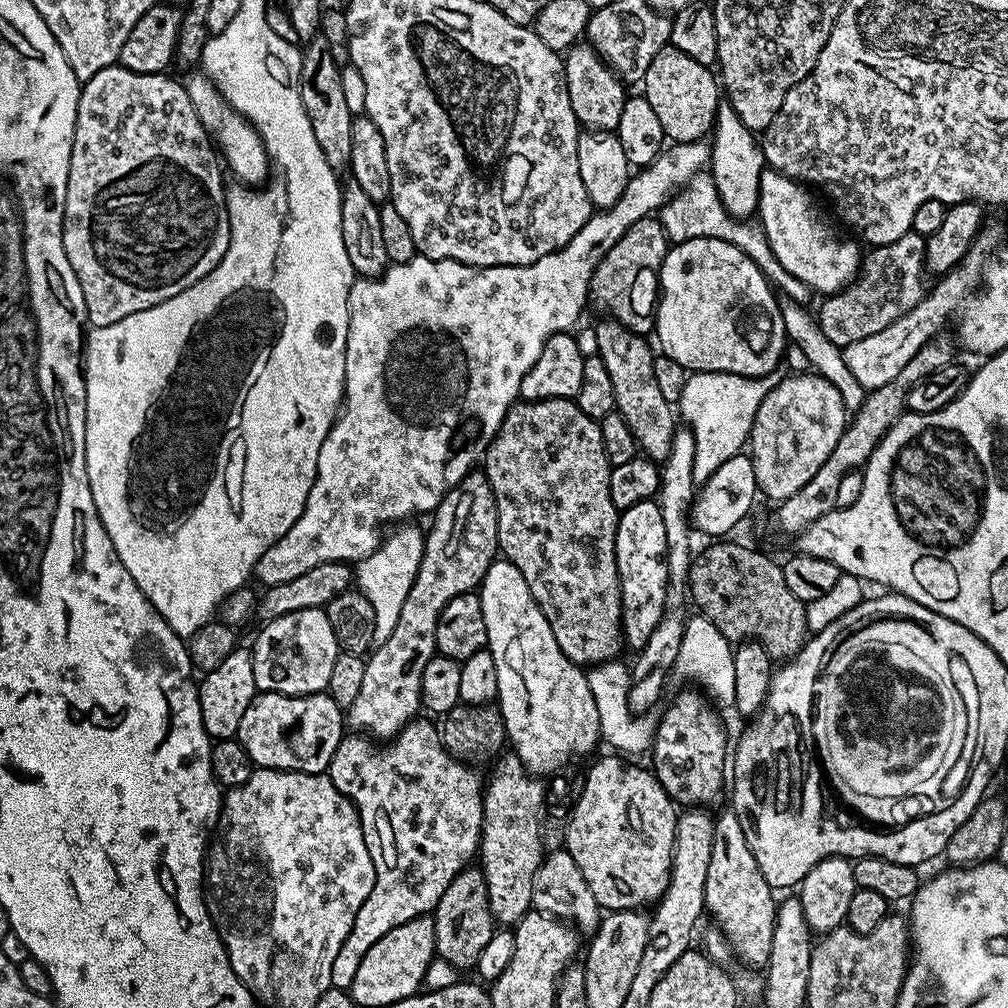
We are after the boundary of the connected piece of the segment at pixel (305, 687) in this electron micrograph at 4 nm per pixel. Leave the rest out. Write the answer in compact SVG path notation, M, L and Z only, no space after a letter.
M323 608L294 610L263 625L250 651L254 662L254 682L260 692L277 692L287 696L305 696L325 691L330 682L334 658L341 646L334 638L330 618Z

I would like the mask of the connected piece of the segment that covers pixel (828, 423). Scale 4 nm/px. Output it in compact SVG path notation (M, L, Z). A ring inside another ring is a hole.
M815 374L777 379L776 385L762 398L750 437L750 457L761 493L773 502L798 494L830 458L844 425L850 416L842 402L842 394L826 378Z

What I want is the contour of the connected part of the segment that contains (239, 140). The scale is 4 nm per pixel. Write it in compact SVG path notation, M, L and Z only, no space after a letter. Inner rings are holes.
M196 70L192 74L193 76L189 80L183 81L184 89L186 94L190 94L190 102L198 114L202 126L214 141L227 171L229 168L236 175L235 179L245 186L263 185L270 172L264 140L257 134L256 128L245 116L238 114L228 105L224 95L213 86L212 81L204 75L203 71Z

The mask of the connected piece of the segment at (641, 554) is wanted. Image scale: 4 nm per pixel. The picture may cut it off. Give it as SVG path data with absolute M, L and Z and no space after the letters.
M655 499L643 500L619 513L616 565L620 575L620 627L624 644L632 650L644 647L664 613L668 589L668 567L664 555L667 553L666 525L662 523L662 510Z

